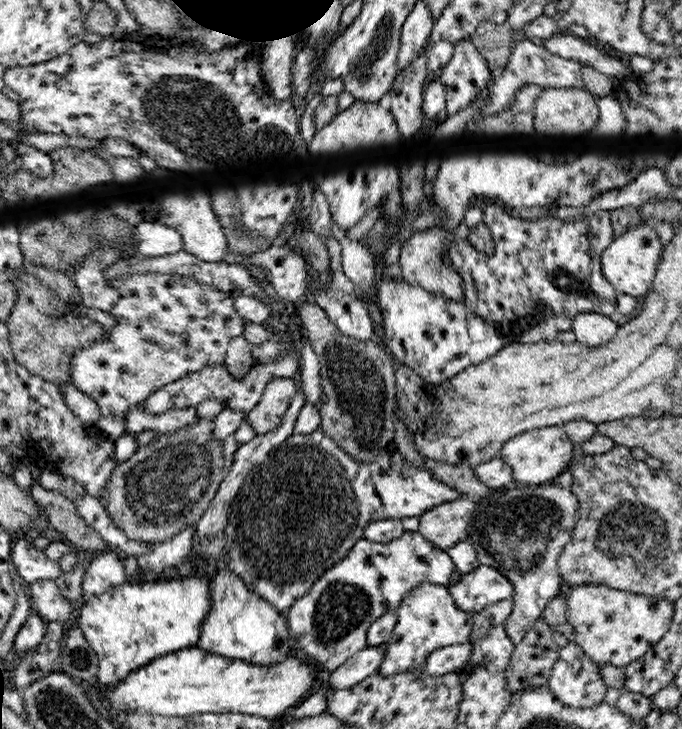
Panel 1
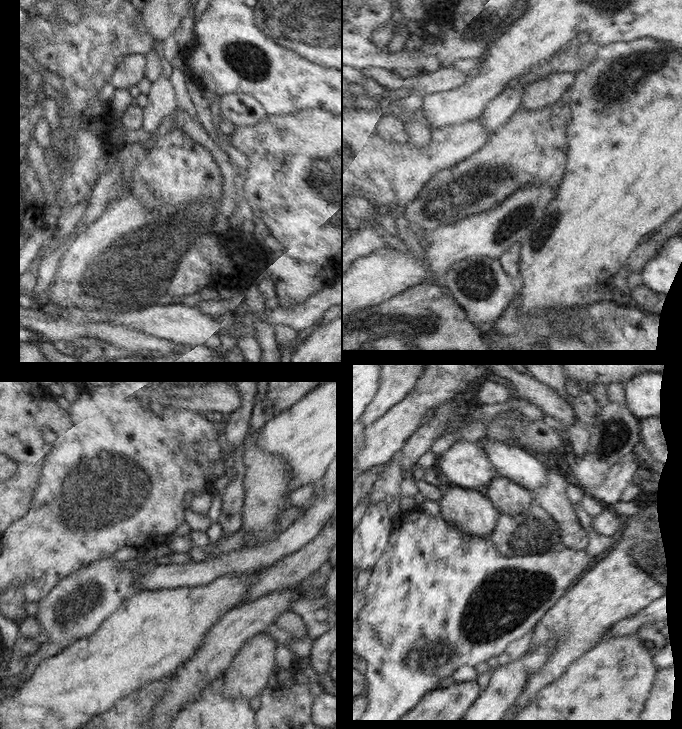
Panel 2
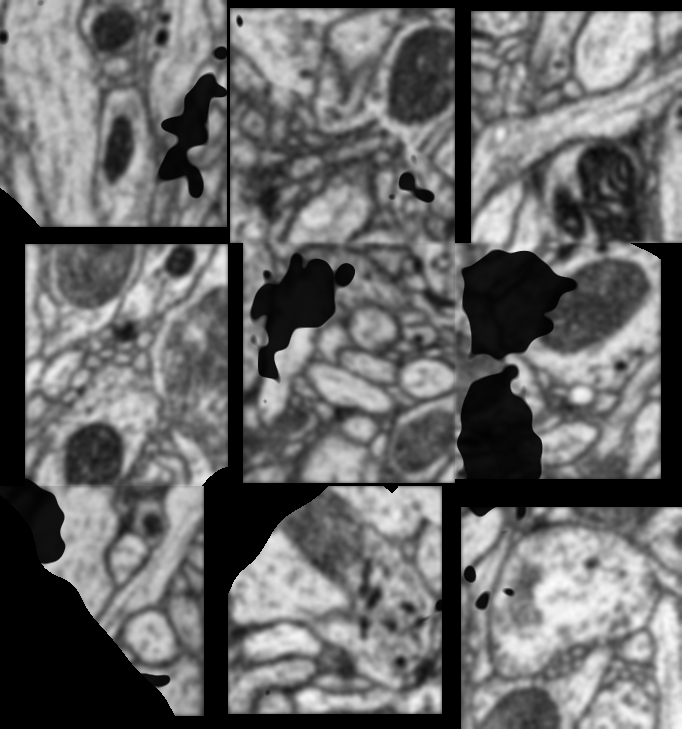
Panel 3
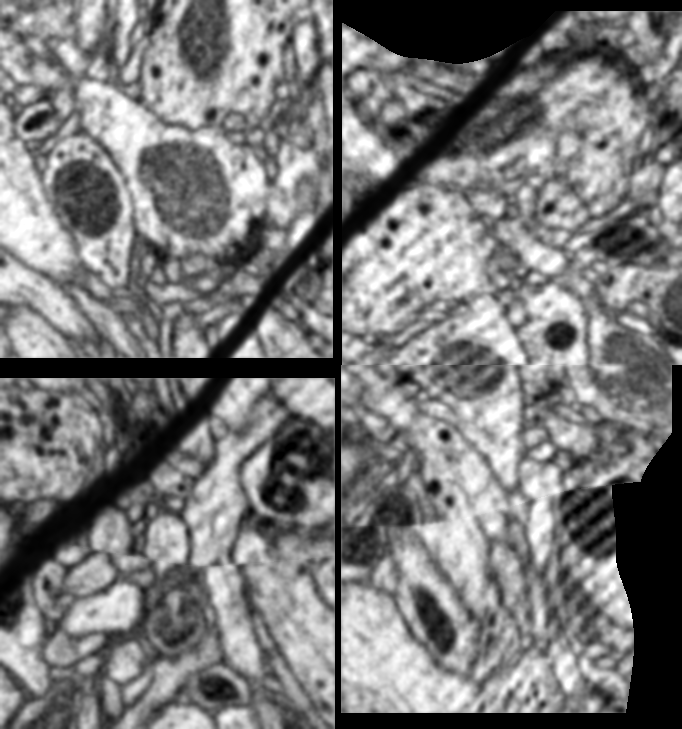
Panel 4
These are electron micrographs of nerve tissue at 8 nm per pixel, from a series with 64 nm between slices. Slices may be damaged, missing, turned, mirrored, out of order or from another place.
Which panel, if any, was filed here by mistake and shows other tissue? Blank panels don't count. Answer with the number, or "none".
1

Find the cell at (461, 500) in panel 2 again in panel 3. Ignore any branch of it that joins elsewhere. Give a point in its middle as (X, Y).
(371, 329)

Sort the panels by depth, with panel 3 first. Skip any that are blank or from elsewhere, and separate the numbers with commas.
3, 4, 2

